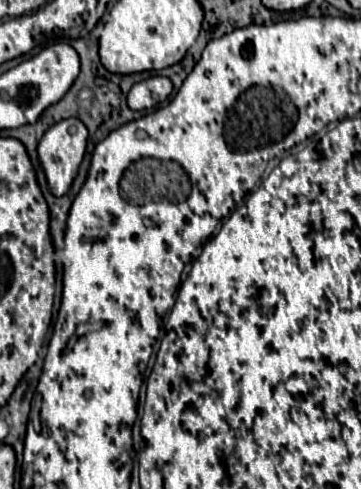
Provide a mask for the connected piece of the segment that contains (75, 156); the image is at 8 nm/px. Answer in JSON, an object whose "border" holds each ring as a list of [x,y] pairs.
{"border":[[[64,119],[64,121],[52,125],[52,127],[44,133],[42,141],[38,143],[40,163],[42,163],[42,167],[44,167],[44,173],[46,173],[50,191],[52,191],[56,197],[68,193],[72,181],[76,179],[78,167],[80,167],[80,163],[82,163],[82,159],[84,159],[86,141],[88,141],[88,129],[86,129],[86,125],[84,125],[80,119]]]}

